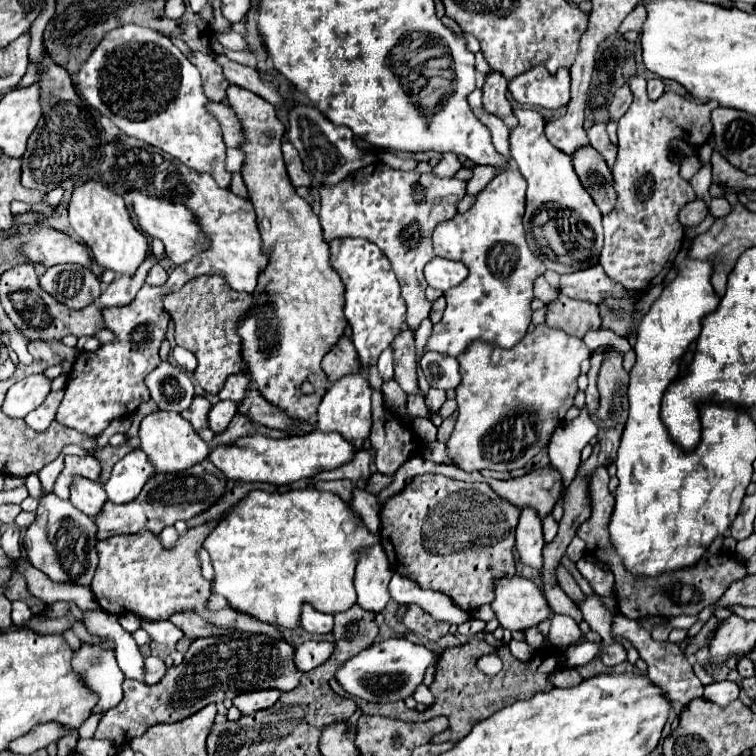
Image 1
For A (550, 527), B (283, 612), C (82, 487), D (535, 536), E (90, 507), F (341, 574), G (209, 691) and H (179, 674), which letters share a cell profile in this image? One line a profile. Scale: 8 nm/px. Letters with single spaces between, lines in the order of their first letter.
A
B F
C E
D
G H

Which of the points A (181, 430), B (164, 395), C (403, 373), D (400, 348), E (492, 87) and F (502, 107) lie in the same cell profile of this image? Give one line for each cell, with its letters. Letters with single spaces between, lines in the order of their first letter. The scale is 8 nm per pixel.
A
B
C D
E F

